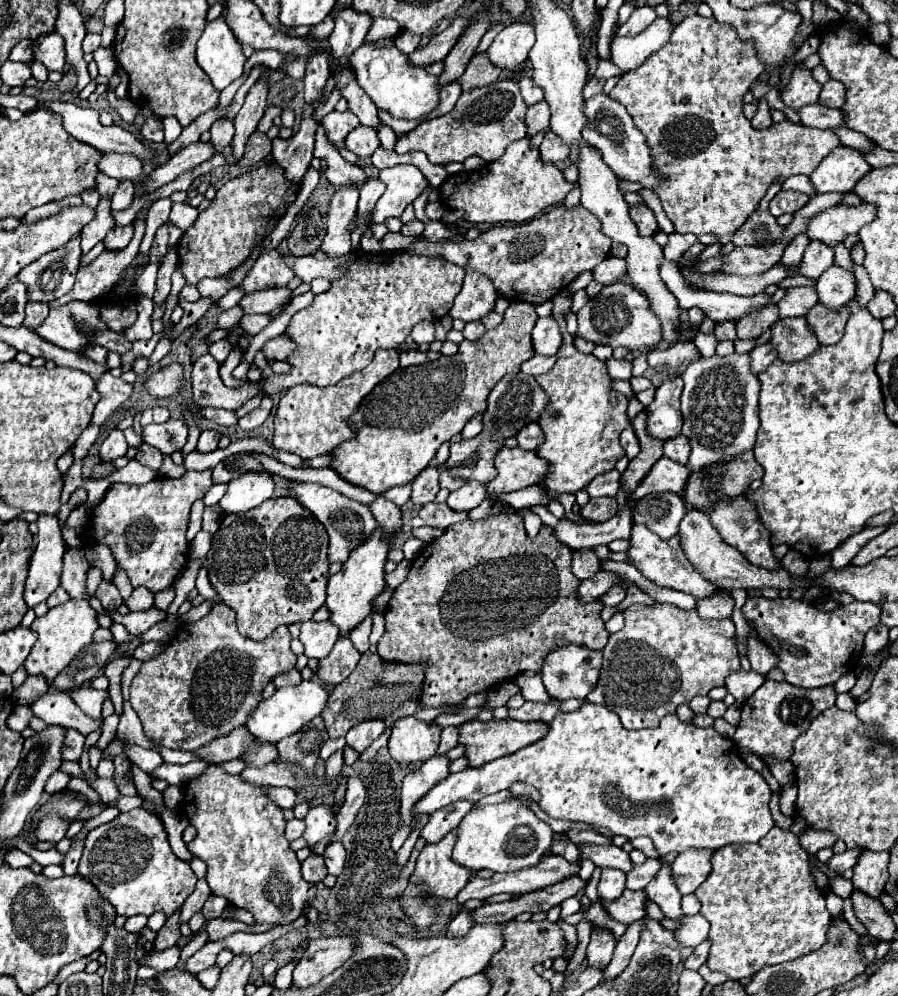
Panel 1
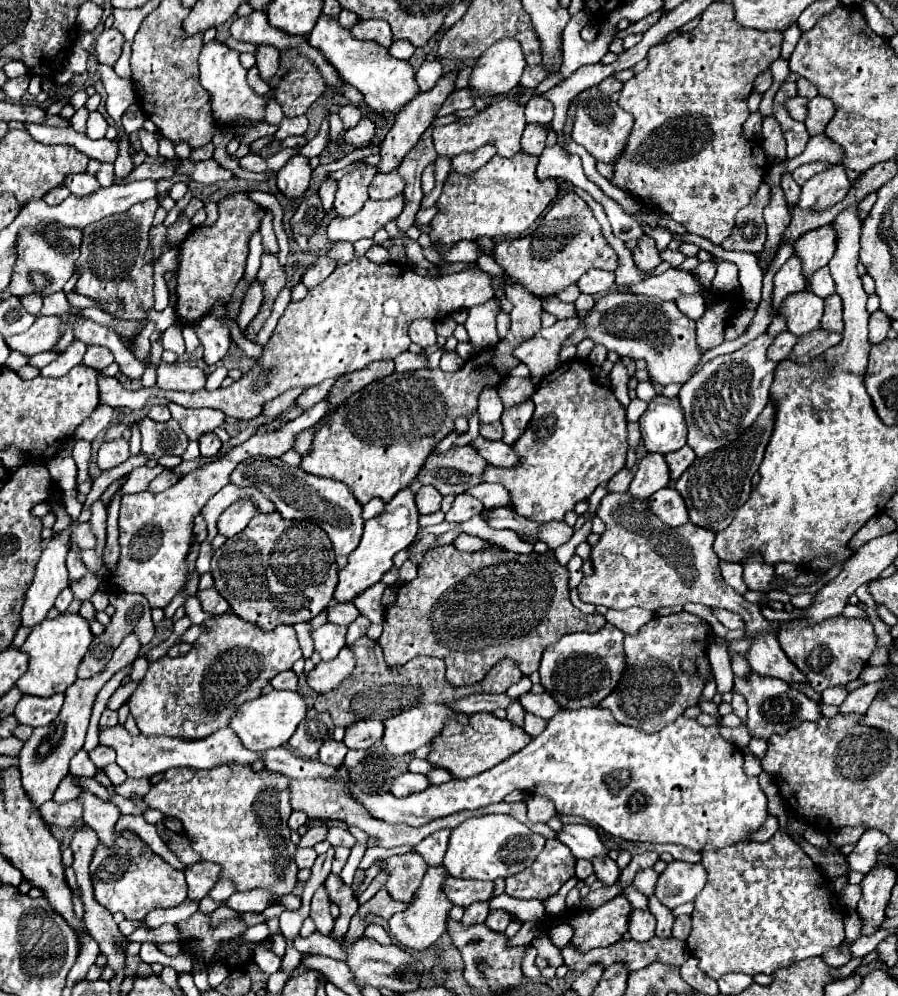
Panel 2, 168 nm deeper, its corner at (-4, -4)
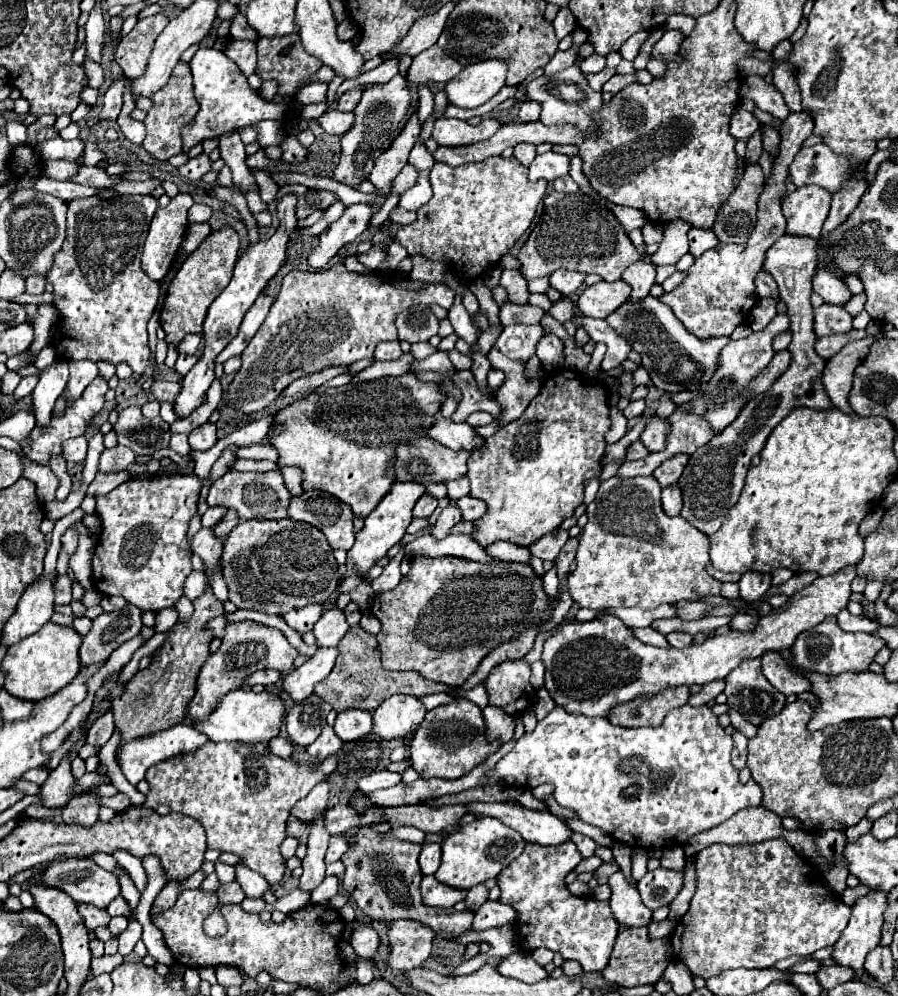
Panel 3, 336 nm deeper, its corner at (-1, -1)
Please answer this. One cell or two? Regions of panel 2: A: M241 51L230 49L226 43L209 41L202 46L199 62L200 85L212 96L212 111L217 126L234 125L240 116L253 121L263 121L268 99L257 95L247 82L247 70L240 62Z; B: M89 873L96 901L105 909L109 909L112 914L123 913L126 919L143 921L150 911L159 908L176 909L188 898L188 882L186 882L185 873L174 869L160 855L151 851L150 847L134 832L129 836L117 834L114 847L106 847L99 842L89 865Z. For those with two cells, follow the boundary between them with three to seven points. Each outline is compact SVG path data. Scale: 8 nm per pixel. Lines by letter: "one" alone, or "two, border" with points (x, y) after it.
A: one
B: one

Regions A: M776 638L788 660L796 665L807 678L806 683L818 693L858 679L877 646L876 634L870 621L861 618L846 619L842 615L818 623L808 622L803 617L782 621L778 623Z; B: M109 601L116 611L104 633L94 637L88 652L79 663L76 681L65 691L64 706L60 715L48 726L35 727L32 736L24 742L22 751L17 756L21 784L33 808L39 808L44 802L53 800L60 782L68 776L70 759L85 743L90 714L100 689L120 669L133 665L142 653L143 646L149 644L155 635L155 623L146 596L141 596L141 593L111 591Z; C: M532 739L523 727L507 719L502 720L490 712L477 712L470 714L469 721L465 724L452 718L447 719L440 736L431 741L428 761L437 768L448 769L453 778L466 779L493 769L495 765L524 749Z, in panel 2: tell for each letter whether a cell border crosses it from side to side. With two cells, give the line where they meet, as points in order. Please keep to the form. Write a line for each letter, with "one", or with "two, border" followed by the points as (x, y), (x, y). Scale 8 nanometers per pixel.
A: one
B: two, border (143, 645), (137, 639), (136, 634), (130, 632), (97, 673), (89, 677), (77, 678)
C: one

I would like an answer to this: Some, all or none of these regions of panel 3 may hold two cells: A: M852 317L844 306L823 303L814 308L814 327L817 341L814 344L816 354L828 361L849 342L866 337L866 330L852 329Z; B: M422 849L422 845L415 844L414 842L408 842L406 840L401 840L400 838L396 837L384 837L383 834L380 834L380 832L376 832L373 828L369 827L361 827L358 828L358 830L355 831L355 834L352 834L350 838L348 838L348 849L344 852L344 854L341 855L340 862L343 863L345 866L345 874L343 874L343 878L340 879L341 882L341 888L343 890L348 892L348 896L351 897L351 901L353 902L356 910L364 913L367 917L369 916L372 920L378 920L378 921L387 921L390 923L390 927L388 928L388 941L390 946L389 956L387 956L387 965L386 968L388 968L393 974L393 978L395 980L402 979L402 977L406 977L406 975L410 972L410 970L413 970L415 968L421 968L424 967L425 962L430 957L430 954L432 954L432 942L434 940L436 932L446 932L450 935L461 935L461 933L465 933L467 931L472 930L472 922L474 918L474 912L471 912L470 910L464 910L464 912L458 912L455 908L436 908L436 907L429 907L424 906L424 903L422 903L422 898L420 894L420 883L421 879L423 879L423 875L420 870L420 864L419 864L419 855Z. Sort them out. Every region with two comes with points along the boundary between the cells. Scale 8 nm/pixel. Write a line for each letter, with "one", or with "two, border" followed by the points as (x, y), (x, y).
A: two, border (851, 329), (844, 333), (817, 337)
B: two, border (390, 923), (394, 919), (421, 921), (435, 933)

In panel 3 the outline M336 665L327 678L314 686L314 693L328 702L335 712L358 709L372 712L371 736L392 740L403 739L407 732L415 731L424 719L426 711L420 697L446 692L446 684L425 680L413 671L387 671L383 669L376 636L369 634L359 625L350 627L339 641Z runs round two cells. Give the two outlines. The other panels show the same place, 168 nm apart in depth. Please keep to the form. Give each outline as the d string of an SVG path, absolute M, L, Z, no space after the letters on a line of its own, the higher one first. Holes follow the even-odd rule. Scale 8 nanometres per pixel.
M359 625L350 627L336 648L338 650L336 665L327 678L314 686L314 693L324 702L328 702L335 712L350 709L372 712L389 696L404 694L420 698L446 692L450 689L446 684L425 680L413 671L387 671L383 669L376 636L369 634Z
M404 694L389 696L372 710L371 736L384 740L403 739L407 732L418 728L425 714L425 707L418 697Z

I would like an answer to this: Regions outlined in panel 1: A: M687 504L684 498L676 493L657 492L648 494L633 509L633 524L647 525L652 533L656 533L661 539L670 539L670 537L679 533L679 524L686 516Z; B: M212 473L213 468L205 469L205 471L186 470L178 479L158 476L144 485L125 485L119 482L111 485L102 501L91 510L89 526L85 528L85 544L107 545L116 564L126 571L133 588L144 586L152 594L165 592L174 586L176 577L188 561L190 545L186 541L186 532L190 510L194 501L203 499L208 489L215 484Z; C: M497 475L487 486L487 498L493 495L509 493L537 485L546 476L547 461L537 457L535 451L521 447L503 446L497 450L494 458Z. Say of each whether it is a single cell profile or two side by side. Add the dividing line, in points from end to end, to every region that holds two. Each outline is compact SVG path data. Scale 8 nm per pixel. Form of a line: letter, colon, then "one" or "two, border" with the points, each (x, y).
A: one
B: one
C: one

